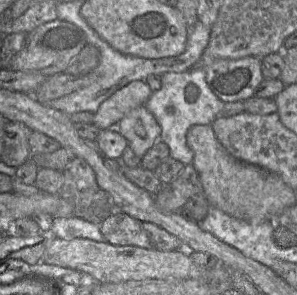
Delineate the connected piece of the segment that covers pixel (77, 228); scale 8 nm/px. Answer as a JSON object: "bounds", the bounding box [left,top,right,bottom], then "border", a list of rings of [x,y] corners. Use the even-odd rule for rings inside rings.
{"bounds":[49,216,108,243],"border":[[[76,216],[69,218],[54,218],[49,234],[64,240],[84,238],[108,243],[101,233],[100,224]]]}

